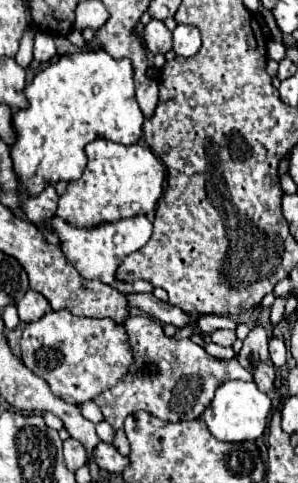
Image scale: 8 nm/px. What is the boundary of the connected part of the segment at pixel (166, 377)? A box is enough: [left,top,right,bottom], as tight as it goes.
[94,316,252,456]

